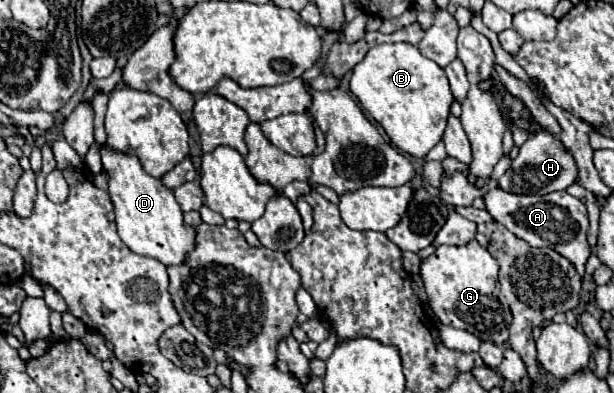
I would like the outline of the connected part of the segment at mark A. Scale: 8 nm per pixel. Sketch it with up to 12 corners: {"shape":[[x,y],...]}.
{"shape":[[494,188],[486,210],[530,246],[554,248],[584,276],[588,212],[566,192]]}

